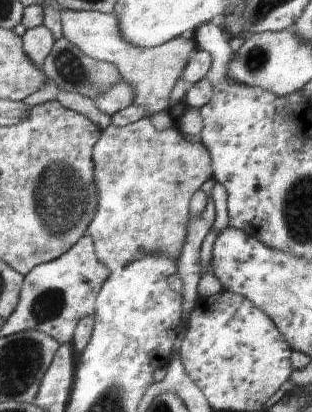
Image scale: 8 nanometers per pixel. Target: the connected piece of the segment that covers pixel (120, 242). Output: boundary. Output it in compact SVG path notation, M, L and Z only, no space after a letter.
M149 116L142 117L139 121L130 123L125 127L117 127L114 125L107 126L101 134L101 138L98 145L94 147L93 151L94 162L94 183L97 184L97 210L94 213L94 219L89 225L89 229L86 231L91 239L94 240L94 250L97 252L97 258L109 268L111 273L125 269L128 265L135 261L139 261L144 257L150 255L164 255L171 261L177 262L180 253L184 248L184 242L186 241L188 234L188 226L190 221L190 201L193 197L193 192L201 188L201 184L209 178L211 175L211 168L213 164L210 162L210 152L201 143L193 144L193 142L187 142L179 132L177 132L176 126L170 127L166 130L158 130L150 122Z

